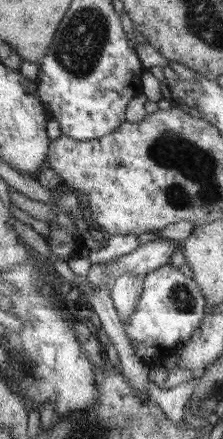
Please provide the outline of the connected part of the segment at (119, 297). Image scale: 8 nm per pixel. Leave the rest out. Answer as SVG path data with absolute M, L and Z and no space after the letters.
M126 273L118 277L112 285L111 297L114 308L123 324L136 310L138 301L142 296L144 281L145 278L142 276Z

